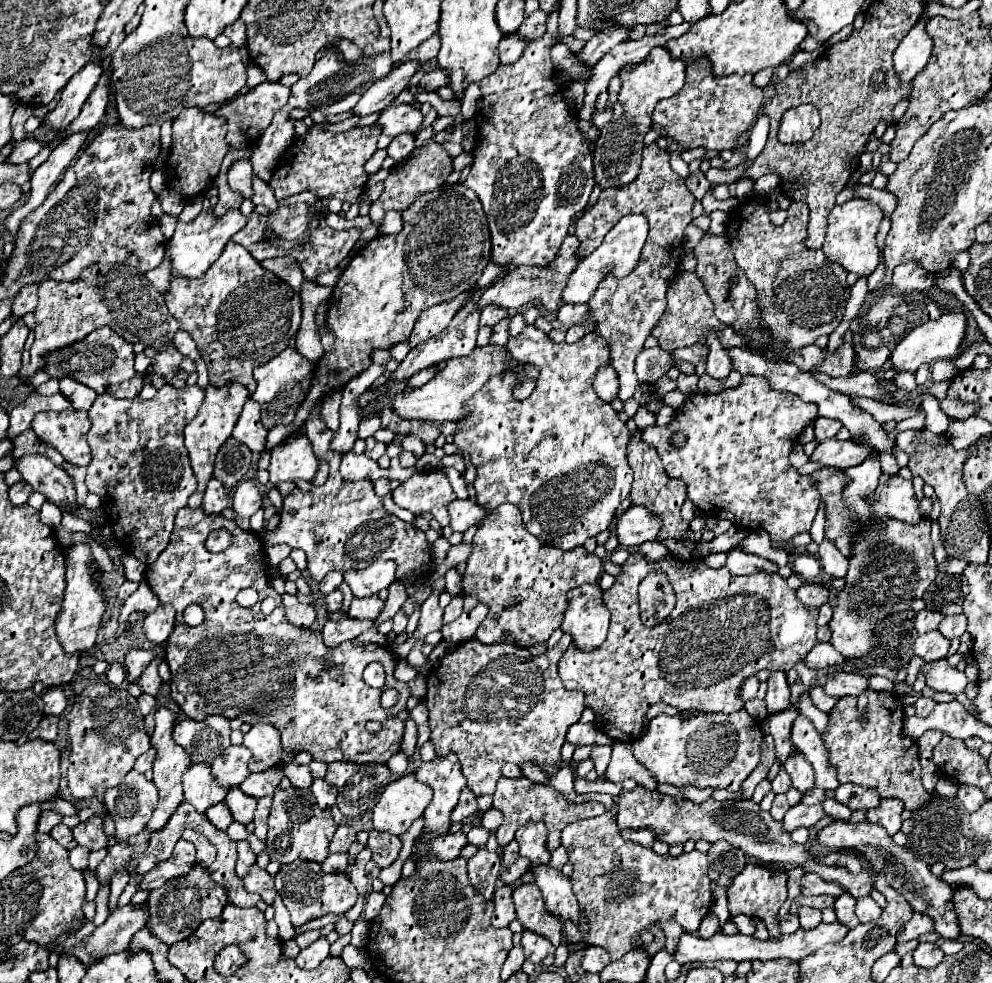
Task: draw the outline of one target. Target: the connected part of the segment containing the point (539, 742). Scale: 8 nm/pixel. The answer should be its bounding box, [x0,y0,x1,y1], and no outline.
[424,634,586,796]

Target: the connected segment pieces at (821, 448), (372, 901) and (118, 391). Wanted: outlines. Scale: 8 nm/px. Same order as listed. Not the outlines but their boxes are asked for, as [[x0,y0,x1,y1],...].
[[810,440,876,468],[364,892,386,920],[44,326,144,400]]

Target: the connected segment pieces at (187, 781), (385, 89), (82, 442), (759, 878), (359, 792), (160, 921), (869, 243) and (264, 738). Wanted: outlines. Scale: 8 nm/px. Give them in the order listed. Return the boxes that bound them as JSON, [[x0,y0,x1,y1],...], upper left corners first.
[[184,764,226,814],[354,60,420,116],[32,412,90,466],[728,864,788,938],[324,762,392,816],[148,864,228,946],[824,198,884,276],[244,724,294,772]]

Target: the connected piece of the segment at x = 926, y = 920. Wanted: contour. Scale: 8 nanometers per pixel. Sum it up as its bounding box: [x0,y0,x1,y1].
[896,914,934,944]

